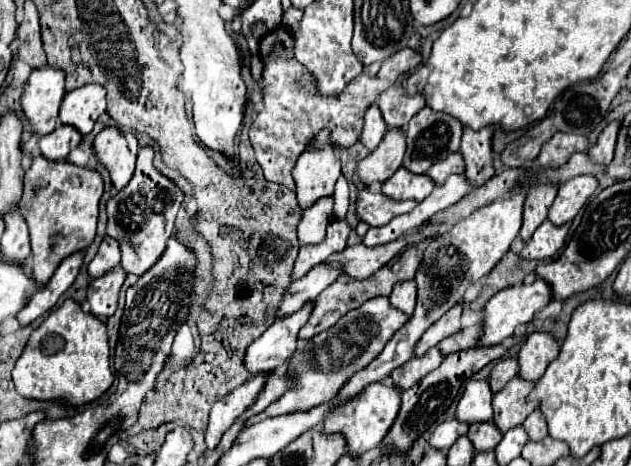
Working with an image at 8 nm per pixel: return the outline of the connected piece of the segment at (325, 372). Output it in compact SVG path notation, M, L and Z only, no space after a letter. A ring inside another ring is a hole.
M375 296L375 300L367 300L361 308L355 308L343 316L335 326L329 330L313 336L307 346L301 350L301 344L293 358L289 360L289 372L297 374L297 384L291 392L285 392L273 404L269 404L263 412L249 418L246 426L261 422L269 416L279 416L295 412L295 410L309 410L313 406L325 404L335 398L339 388L349 380L351 374L363 370L387 344L387 340L407 322L403 312L391 308L387 296Z

